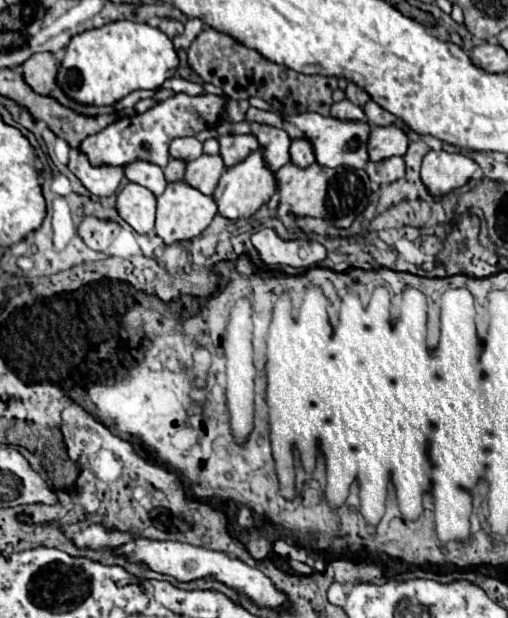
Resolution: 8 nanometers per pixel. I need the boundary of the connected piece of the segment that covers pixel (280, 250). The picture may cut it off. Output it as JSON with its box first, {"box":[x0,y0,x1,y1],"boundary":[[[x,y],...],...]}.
{"box":[252,228,308,266],"boundary":[[[260,228],[252,234],[252,244],[260,252],[264,264],[306,266],[308,262],[298,256],[300,240],[282,240],[274,228]]]}

